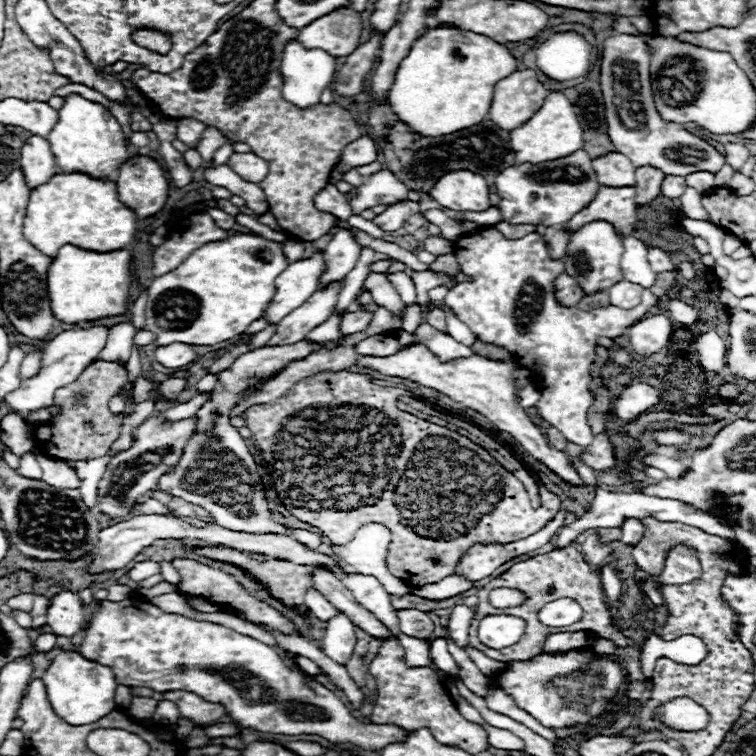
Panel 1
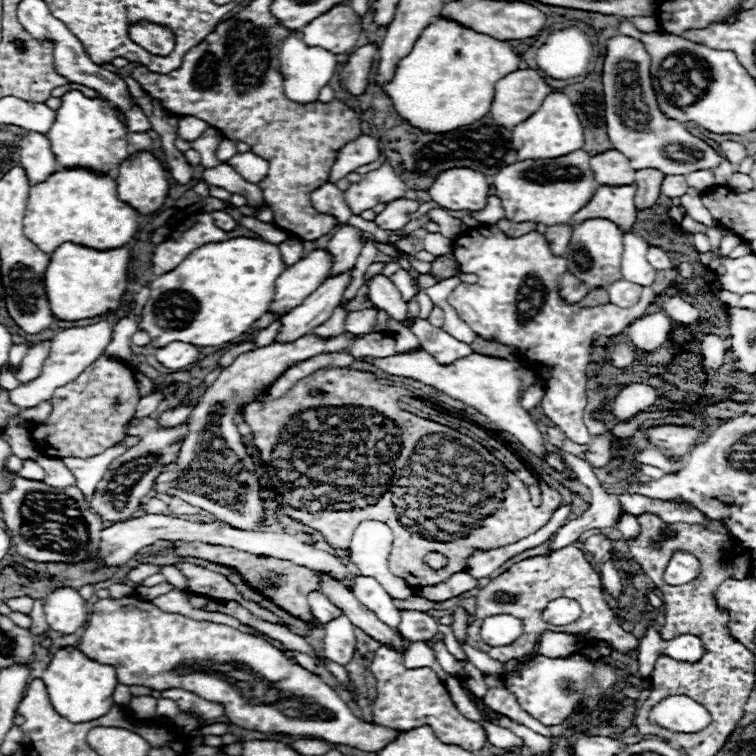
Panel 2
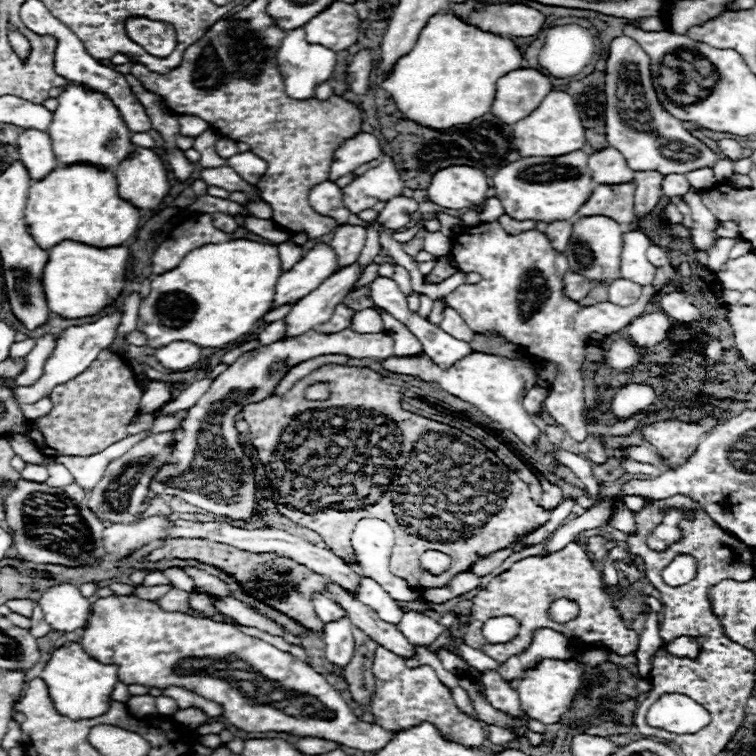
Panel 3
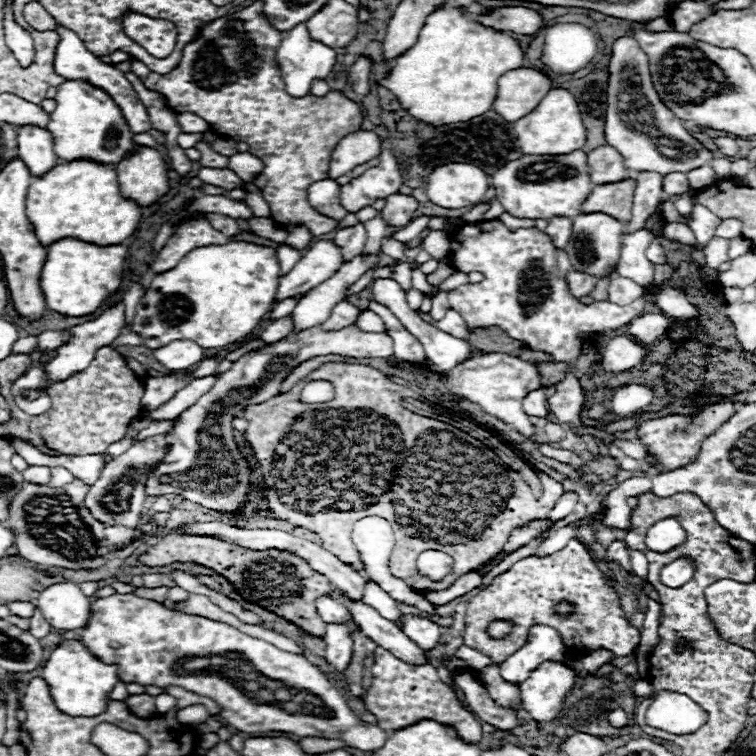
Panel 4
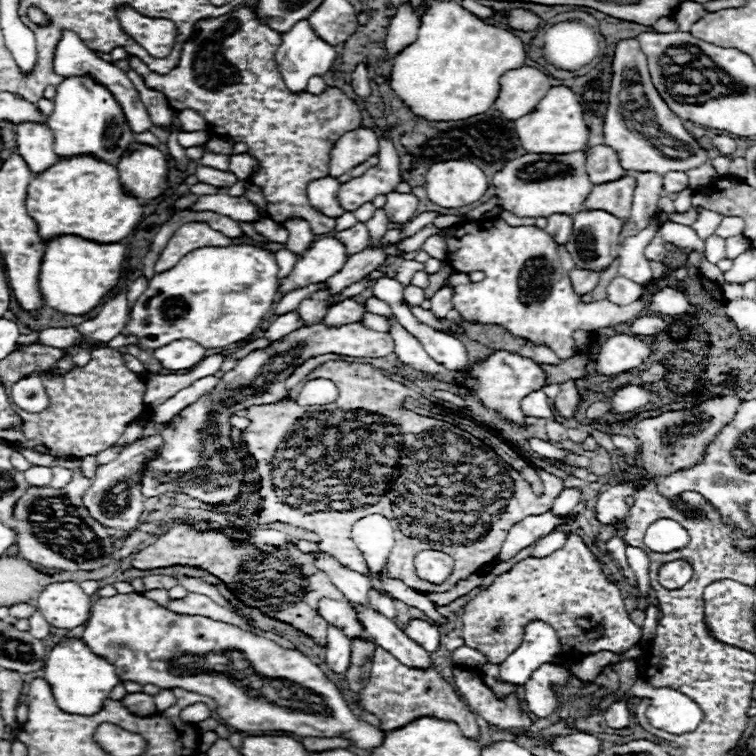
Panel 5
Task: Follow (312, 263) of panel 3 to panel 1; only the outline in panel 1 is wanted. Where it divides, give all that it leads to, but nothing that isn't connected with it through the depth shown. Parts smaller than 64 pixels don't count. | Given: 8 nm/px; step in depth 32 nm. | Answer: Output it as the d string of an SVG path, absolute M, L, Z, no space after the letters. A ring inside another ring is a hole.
M316 254L306 260L292 262L276 280L276 294L262 314L268 324L278 324L294 308L302 306L310 294L316 292L318 278L324 272L322 254Z

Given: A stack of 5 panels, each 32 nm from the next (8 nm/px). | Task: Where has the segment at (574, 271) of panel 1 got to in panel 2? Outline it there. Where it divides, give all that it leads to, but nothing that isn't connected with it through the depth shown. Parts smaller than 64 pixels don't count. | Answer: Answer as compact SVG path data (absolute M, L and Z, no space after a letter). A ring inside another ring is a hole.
M594 218L594 220L586 220L582 222L580 226L574 228L572 232L572 238L570 238L570 244L568 244L568 250L566 250L566 262L568 262L568 272L578 276L578 280L582 280L590 290L594 288L608 288L610 284L614 284L614 280L624 279L624 272L622 272L622 261L621 261L621 274L620 274L620 256L622 256L622 230L606 220L606 218Z

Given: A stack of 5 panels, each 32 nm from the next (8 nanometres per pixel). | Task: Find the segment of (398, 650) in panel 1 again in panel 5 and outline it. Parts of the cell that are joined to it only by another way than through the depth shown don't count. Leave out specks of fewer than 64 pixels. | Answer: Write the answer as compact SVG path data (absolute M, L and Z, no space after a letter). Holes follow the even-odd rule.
M380 646L376 648L376 654L374 654L370 680L368 680L366 688L358 694L358 698L360 698L360 704L368 712L378 716L380 728L384 732L402 728L404 724L408 724L416 718L432 716L438 720L456 722L466 738L474 738L474 740L480 738L480 726L476 722L476 714L470 712L468 704L458 696L454 686L450 686L446 680L442 680L434 668L428 668L428 670L408 668Z

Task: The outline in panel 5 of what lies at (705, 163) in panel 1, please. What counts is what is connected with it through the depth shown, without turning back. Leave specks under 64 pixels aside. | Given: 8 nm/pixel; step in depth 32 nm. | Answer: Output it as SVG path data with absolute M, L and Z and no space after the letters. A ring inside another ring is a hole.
M634 38L620 40L614 48L608 110L604 118L604 144L616 150L626 170L658 172L662 176L674 170L686 172L710 160L708 152L688 134L682 120L666 106L666 102L656 92L650 80L648 60ZM622 106L626 106L626 120L622 114ZM662 146L676 150L676 154L664 156Z

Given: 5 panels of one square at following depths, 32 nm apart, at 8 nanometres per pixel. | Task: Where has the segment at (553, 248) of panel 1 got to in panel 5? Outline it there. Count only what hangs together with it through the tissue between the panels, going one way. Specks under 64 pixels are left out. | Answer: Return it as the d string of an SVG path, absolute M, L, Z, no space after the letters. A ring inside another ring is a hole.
M554 214L548 218L548 226L546 232L550 232L550 236L554 236L556 244L566 244L566 240L570 238L572 232L572 218L564 216L564 214Z

